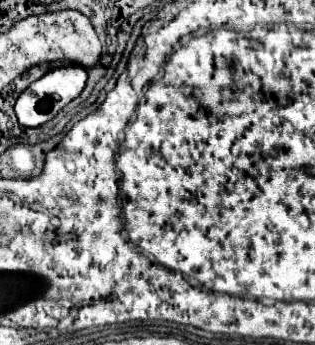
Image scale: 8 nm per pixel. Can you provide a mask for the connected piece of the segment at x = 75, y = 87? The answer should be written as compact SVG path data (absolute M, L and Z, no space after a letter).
M61 65L55 67L51 71L47 71L41 79L37 79L35 83L31 83L21 97L15 103L15 113L17 119L23 127L39 127L43 123L47 123L49 119L53 119L67 103L71 103L73 99L77 99L83 91L87 83L87 69L79 67L79 65Z

